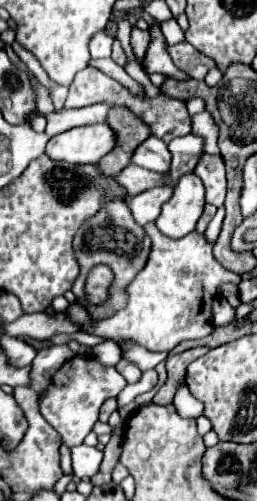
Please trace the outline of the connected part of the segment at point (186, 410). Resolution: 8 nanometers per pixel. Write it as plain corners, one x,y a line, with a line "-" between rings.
180,386
178,389
174,406
176,406
180,416
184,418
198,418
204,412
204,406
192,396
186,386

